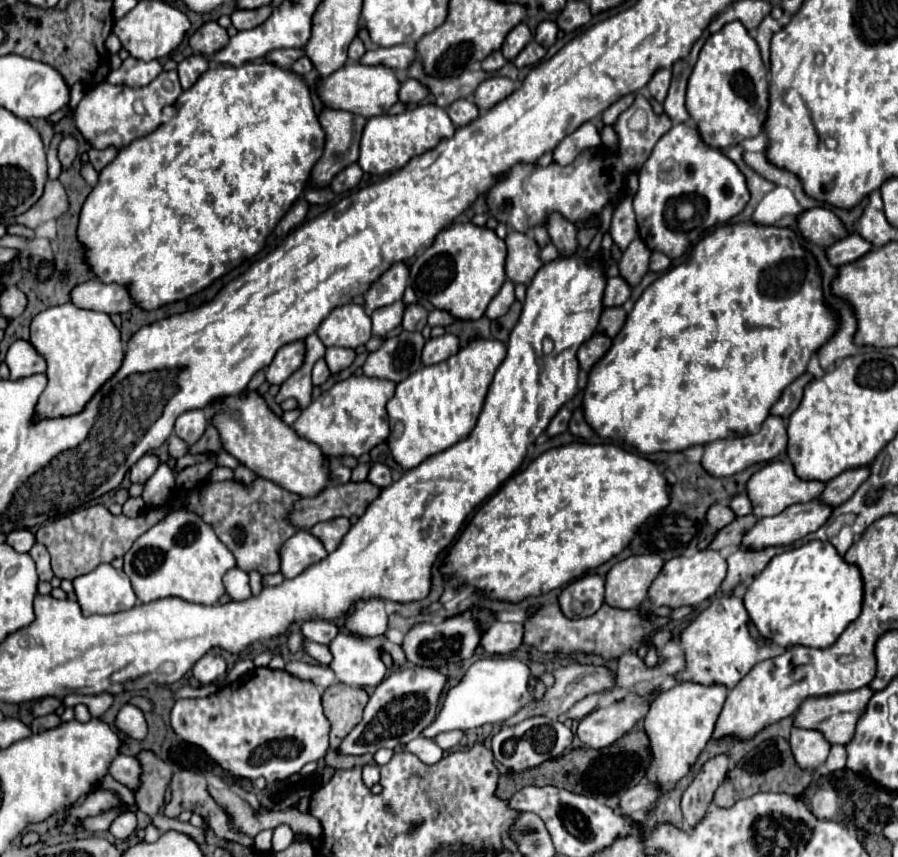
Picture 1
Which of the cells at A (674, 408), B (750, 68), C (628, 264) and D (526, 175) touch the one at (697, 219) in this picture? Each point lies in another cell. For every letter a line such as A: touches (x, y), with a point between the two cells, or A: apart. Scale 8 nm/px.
A: touches (708, 232)
B: touches (703, 139)
C: touches (646, 244)
D: touches (653, 147)

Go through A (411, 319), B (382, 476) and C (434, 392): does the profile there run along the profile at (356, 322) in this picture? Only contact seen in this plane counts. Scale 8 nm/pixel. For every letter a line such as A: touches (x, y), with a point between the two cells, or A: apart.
A: apart
B: apart
C: apart

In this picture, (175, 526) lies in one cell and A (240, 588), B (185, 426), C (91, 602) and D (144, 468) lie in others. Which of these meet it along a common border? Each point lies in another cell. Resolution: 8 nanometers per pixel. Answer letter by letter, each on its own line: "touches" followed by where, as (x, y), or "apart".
A: touches (222, 578)
B: apart
C: touches (132, 585)
D: apart

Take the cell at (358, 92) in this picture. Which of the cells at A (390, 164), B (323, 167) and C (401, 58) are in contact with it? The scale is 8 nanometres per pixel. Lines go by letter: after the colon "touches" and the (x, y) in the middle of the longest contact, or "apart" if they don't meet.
A: touches (376, 116)
B: touches (346, 111)
C: touches (379, 64)

